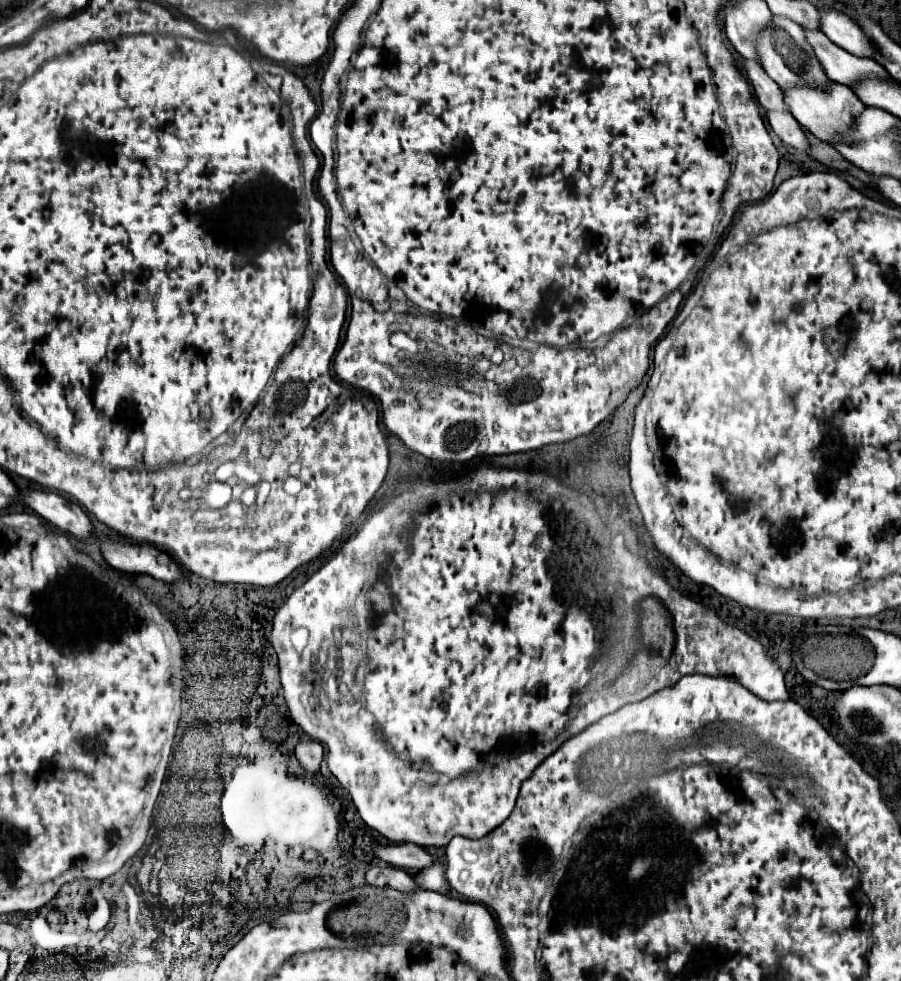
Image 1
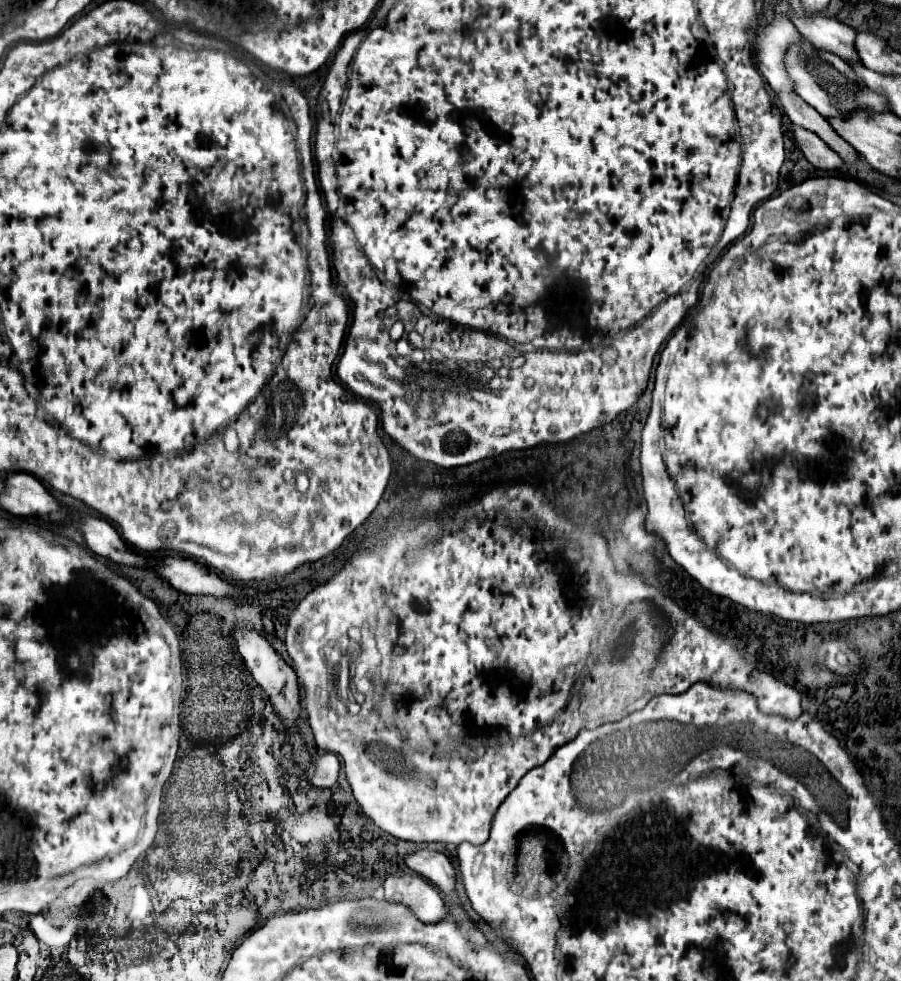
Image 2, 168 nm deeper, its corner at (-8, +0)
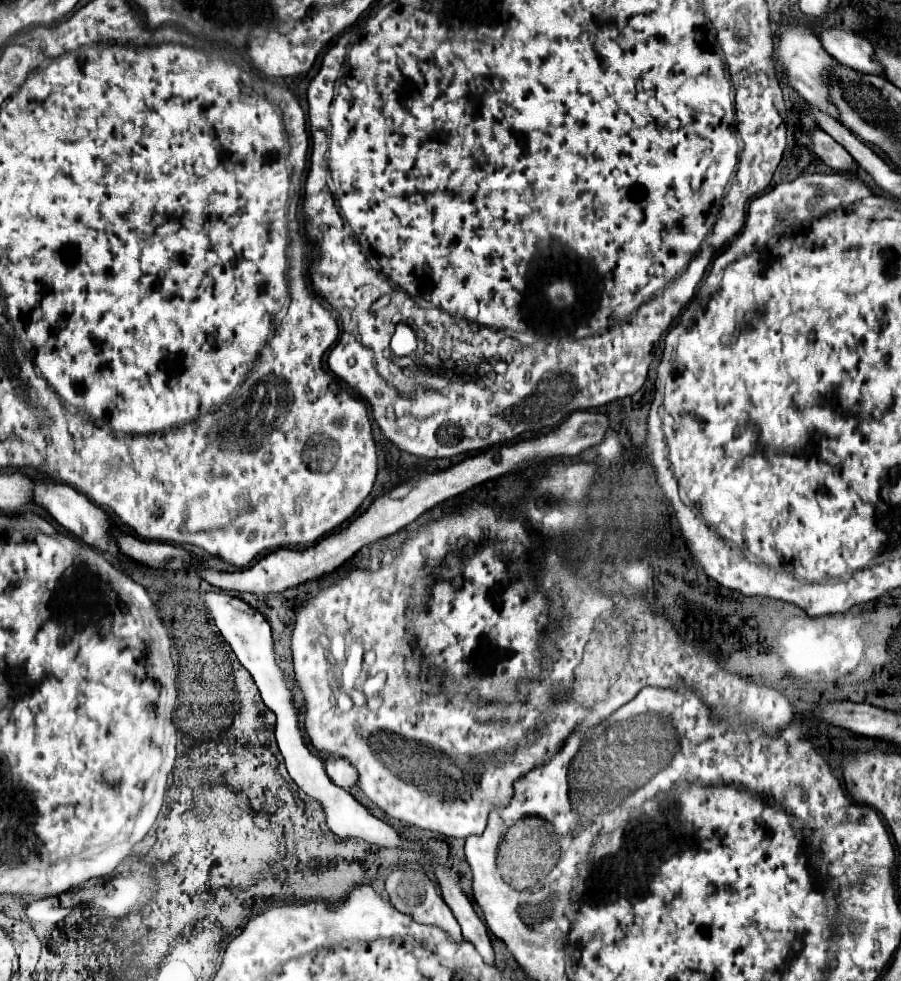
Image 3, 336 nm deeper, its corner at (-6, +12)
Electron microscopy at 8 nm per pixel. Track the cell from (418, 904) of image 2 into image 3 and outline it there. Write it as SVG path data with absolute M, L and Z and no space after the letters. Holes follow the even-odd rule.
M394 870L388 878L386 878L386 892L390 896L390 902L404 914L410 914L416 922L420 924L432 924L442 928L452 940L460 942L462 934L460 934L460 926L456 922L456 918L452 916L450 908L446 906L446 902L440 896L440 890L436 890L436 886L430 882L430 878L424 872L414 872L414 870Z

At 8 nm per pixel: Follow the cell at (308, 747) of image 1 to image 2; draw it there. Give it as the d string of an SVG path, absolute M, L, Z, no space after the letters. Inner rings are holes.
M326 752L322 756L312 758L312 768L306 770L306 776L308 776L308 782L318 788L334 788L338 780L338 770L340 770L338 758Z

